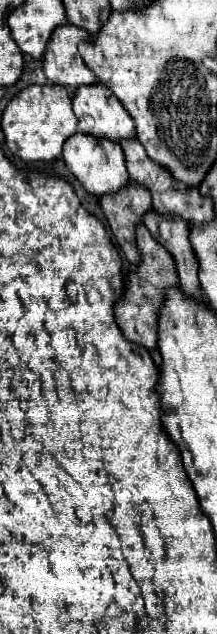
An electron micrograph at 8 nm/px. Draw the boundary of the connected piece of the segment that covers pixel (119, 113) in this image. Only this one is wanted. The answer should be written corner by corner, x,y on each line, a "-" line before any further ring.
81,86
73,96
73,112
79,120
79,132
93,136
93,138
107,138
111,142
121,144
121,140
135,140
137,132
133,126
131,116
121,106
121,102
109,92
107,86

